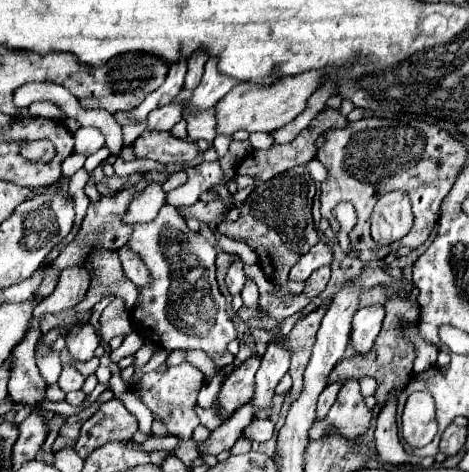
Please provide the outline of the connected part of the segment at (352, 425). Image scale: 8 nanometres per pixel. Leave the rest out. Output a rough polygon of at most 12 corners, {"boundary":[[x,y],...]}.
{"boundary":[[358,379],[338,391],[330,413],[312,425],[310,439],[330,427],[358,439],[370,425]]}

